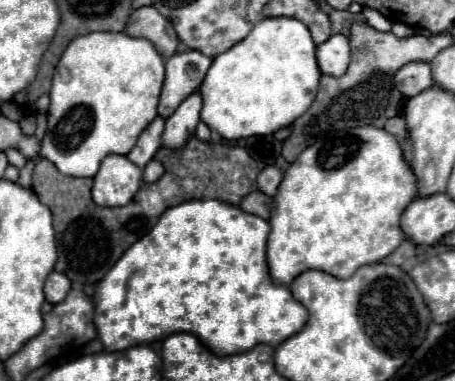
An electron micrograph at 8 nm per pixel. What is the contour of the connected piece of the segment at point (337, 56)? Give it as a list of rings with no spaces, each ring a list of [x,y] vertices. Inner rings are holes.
[[[341,33],[331,35],[327,41],[317,45],[317,61],[319,61],[321,73],[335,75],[335,77],[343,75],[351,61],[349,39]]]

